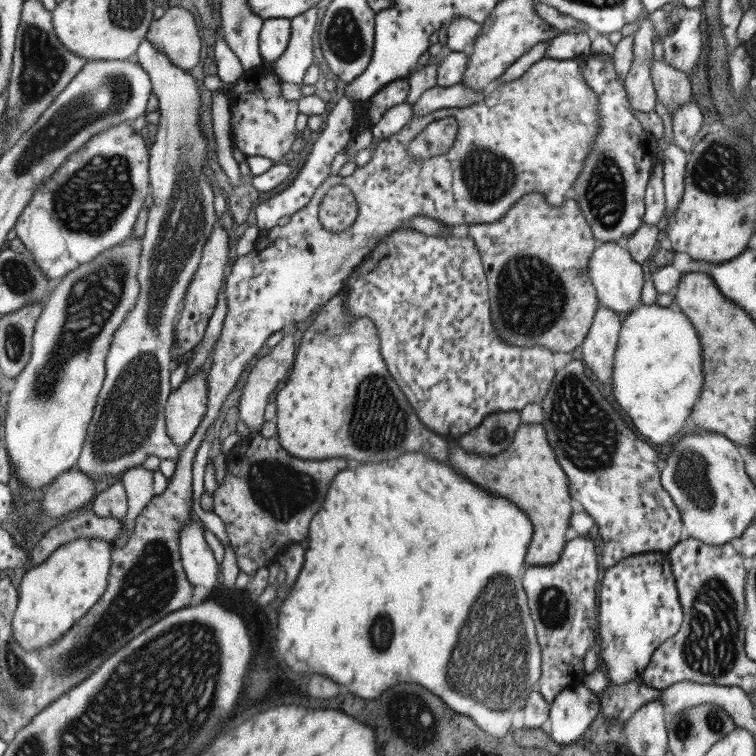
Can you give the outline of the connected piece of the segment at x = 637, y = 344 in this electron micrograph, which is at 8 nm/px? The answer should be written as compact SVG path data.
M642 303L628 313L621 324L610 382L620 408L650 442L666 444L684 430L700 398L704 371L698 333L678 305L664 307L658 303Z

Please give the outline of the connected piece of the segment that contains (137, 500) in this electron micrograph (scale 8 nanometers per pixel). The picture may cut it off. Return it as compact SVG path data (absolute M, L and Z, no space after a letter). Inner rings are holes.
M142 466L128 469L122 474L121 484L128 498L129 510L126 516L126 530L120 534L115 546L127 544L135 526L135 518L151 502L151 498L154 496L153 472Z

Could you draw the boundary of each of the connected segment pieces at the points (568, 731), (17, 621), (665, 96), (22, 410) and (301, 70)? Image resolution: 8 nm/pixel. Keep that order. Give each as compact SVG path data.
M579 681L560 691L550 703L548 734L554 742L568 747L590 728L598 714L598 695Z
M78 538L54 550L42 564L25 571L11 620L13 640L25 652L58 642L103 596L108 586L112 547L102 538Z
M653 60L652 81L657 94L657 101L664 104L668 114L674 114L680 104L690 102L692 84L688 76L667 66L662 61Z
M132 234L122 244L104 249L96 259L62 277L48 297L48 302L43 305L33 332L31 359L16 376L14 389L9 392L5 407L4 442L12 476L16 473L21 483L21 495L27 494L30 489L38 490L78 462L90 420L94 416L94 406L106 378L106 356L112 336L122 326L140 296L140 256L142 237L136 238Z
M317 7L291 21L291 38L285 54L275 63L275 76L282 82L300 85L314 62L314 34L318 26Z

